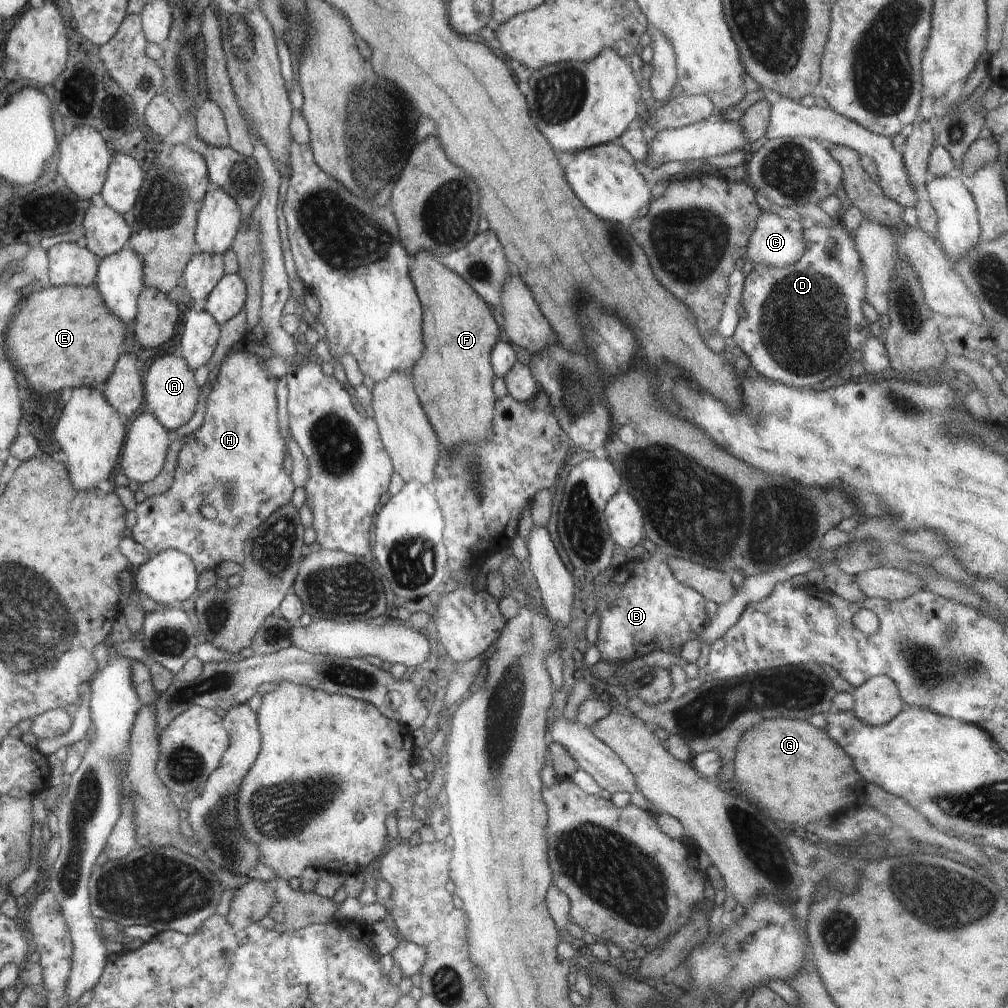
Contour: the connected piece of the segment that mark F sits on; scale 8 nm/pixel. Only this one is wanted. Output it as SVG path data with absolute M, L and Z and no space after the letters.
M418 251L412 256L410 280L424 308L426 350L414 364L414 390L444 446L479 443L491 435L495 396L492 392L490 350L500 338L500 328L490 306L456 272L442 266L432 254Z

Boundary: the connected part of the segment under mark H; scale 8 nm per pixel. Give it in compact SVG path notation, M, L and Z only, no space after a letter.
M244 348L230 351L219 366L219 373L213 385L212 391L208 393L205 402L205 411L202 426L198 430L189 433L184 437L184 443L179 452L176 472L172 486L164 493L147 497L143 502L136 505L134 511L137 514L137 522L132 528L132 538L144 546L150 556L157 555L164 549L176 549L188 555L195 564L197 572L215 570L216 566L223 562L235 562L242 565L245 559L244 545L250 532L258 528L270 515L273 515L279 508L285 507L292 500L292 493L295 488L290 480L290 475L286 473L284 464L284 451L287 449L280 427L278 426L278 403L276 401L276 380L268 371L262 369L264 358L254 355Z

